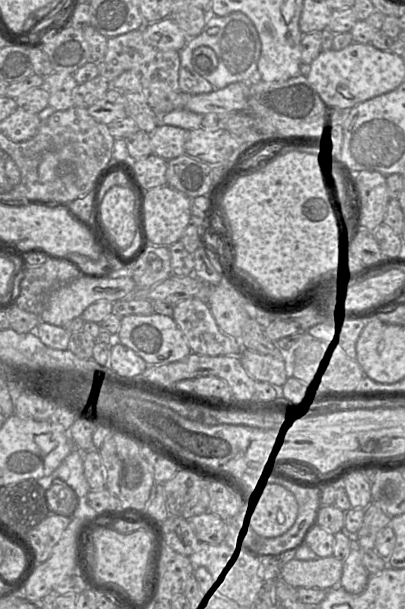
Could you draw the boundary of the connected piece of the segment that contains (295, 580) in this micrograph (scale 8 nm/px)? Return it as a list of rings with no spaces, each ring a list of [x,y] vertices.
[[[331,556],[327,558],[317,558],[315,560],[301,561],[292,559],[281,566],[279,577],[284,582],[295,589],[304,587],[309,589],[320,589],[328,591],[337,586],[343,572],[343,561]]]

